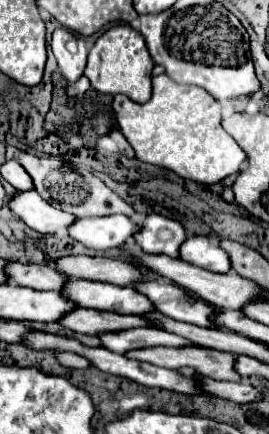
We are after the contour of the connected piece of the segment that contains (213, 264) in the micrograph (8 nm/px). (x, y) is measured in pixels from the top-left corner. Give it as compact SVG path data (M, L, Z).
M190 235L182 243L180 259L188 261L196 267L208 269L212 273L228 273L230 271L230 259L220 249L220 245L214 245L208 237L202 237L202 235Z

